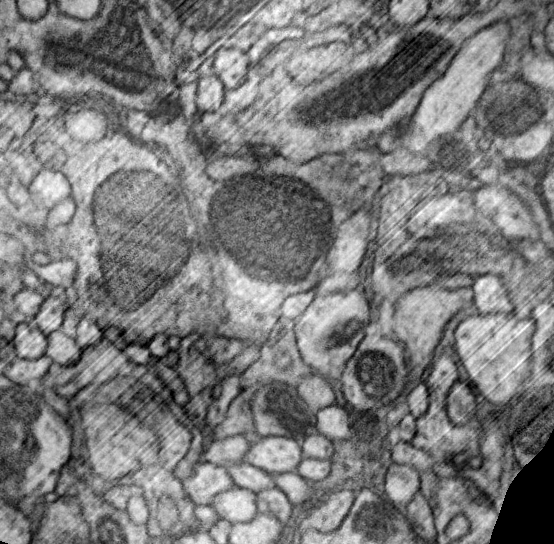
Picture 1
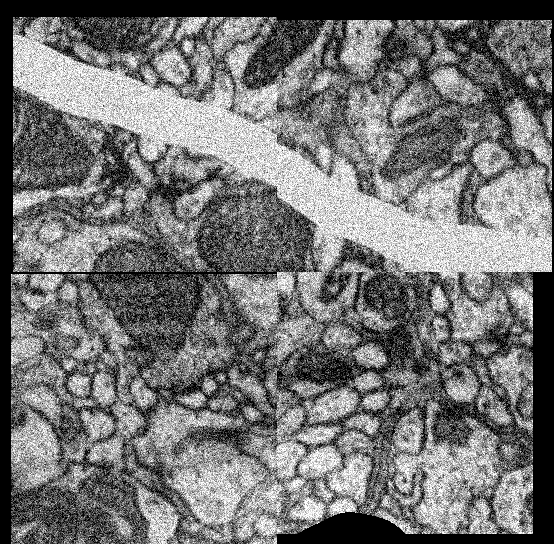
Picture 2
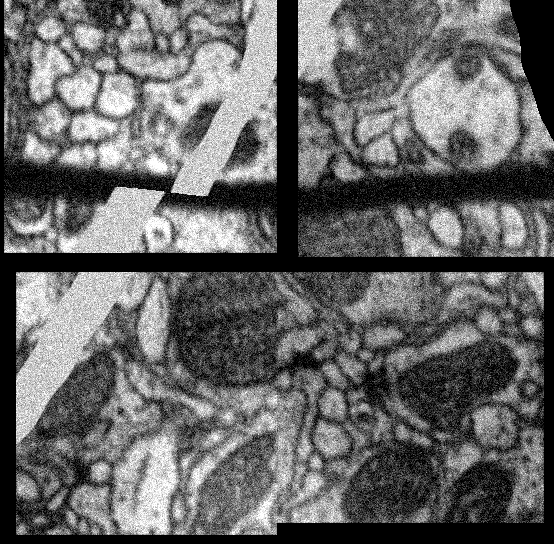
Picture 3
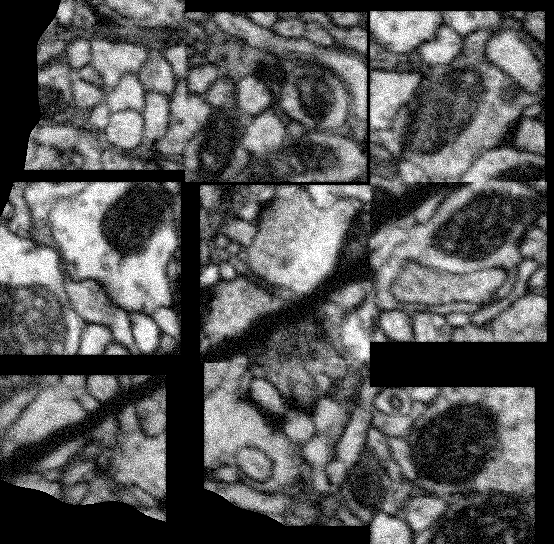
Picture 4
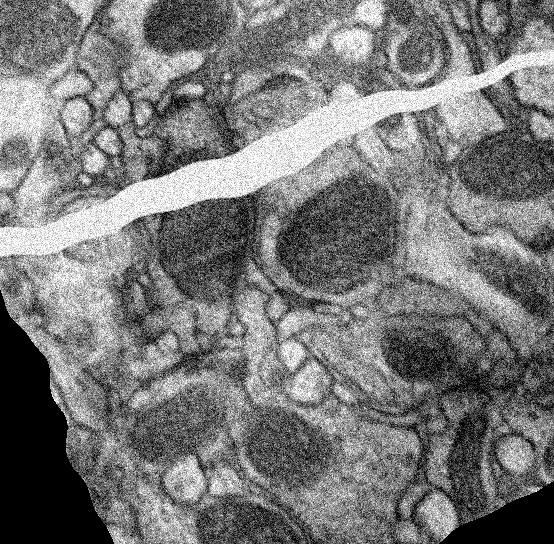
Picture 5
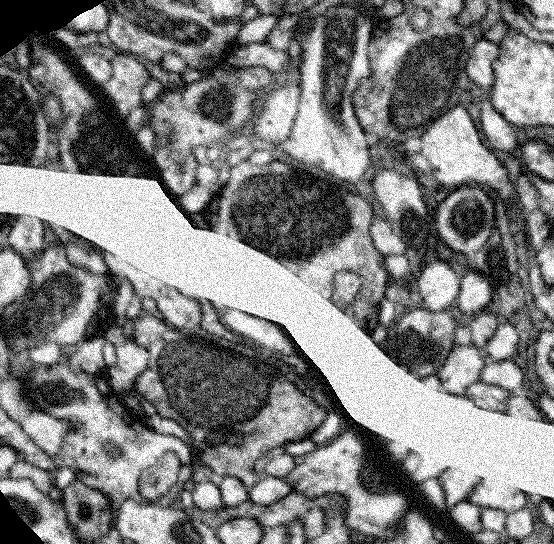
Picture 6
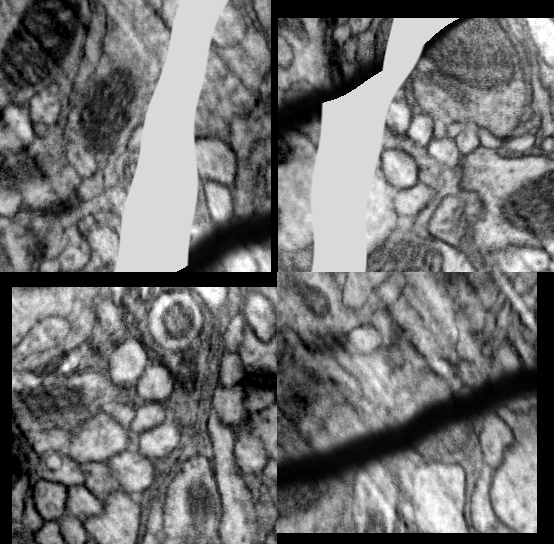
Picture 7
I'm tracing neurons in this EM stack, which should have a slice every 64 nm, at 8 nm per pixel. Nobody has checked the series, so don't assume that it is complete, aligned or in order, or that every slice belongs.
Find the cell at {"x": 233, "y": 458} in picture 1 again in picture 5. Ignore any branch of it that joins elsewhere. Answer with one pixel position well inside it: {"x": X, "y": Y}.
{"x": 256, "y": 0}

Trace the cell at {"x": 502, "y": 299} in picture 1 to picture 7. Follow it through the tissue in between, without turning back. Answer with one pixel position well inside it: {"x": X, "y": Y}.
{"x": 496, "y": 435}

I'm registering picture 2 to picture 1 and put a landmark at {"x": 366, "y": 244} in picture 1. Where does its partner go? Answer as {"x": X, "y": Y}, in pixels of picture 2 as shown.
{"x": 357, "y": 166}

